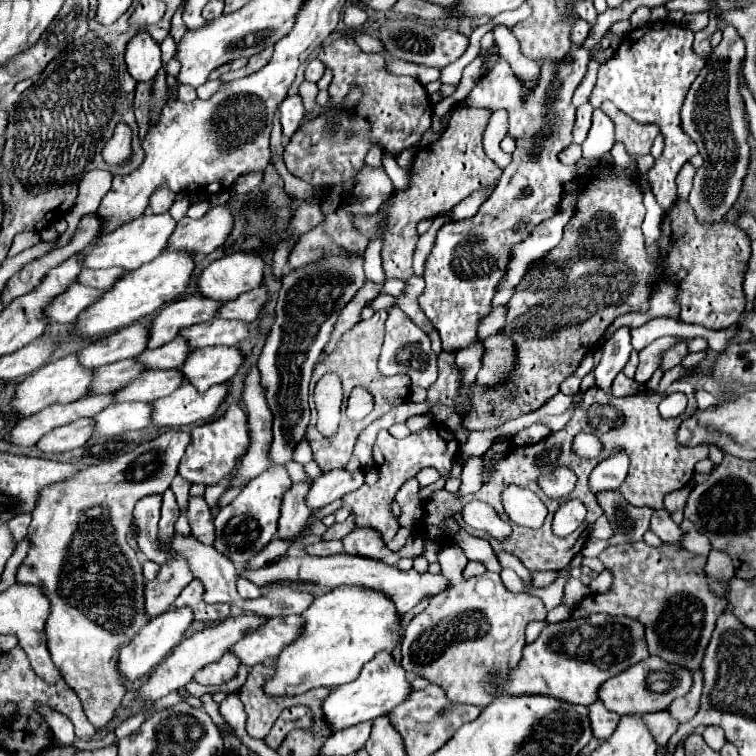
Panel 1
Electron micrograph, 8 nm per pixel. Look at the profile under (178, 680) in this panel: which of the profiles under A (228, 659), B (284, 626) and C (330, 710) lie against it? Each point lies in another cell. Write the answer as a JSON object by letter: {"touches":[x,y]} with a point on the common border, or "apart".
{"A":{"touches":[210,663]},"B":{"touches":[248,633]},"C":"apart"}

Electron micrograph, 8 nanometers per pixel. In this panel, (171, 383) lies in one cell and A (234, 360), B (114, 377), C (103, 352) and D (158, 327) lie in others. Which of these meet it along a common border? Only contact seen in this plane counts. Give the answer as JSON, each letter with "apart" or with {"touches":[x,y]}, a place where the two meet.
{"A":{"touches":[182,374]},"B":{"touches":[131,381]},"C":"apart","D":"apart"}

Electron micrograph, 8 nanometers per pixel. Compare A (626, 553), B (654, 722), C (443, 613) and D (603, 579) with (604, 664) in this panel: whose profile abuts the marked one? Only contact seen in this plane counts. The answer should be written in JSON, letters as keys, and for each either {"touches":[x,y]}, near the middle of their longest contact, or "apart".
{"A":{"touches":[620,615]},"B":"apart","C":{"touches":[504,683]},"D":"apart"}

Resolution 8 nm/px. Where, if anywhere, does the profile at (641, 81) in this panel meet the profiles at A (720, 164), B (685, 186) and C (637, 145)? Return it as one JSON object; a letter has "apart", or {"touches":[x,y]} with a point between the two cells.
{"A":{"touches":[683,104]},"B":{"touches":[676,177]},"C":{"touches":[630,115]}}

